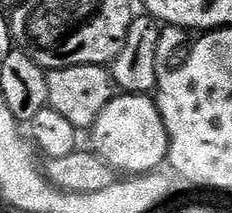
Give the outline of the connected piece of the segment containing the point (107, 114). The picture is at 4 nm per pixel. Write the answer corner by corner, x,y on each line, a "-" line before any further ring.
116,94
109,106
97,114
94,124
89,129
90,147
107,163
114,168
116,173
128,172
128,177
146,176
148,172
154,172
164,167
167,158
167,131
165,122
159,113
159,106
154,99
147,94

